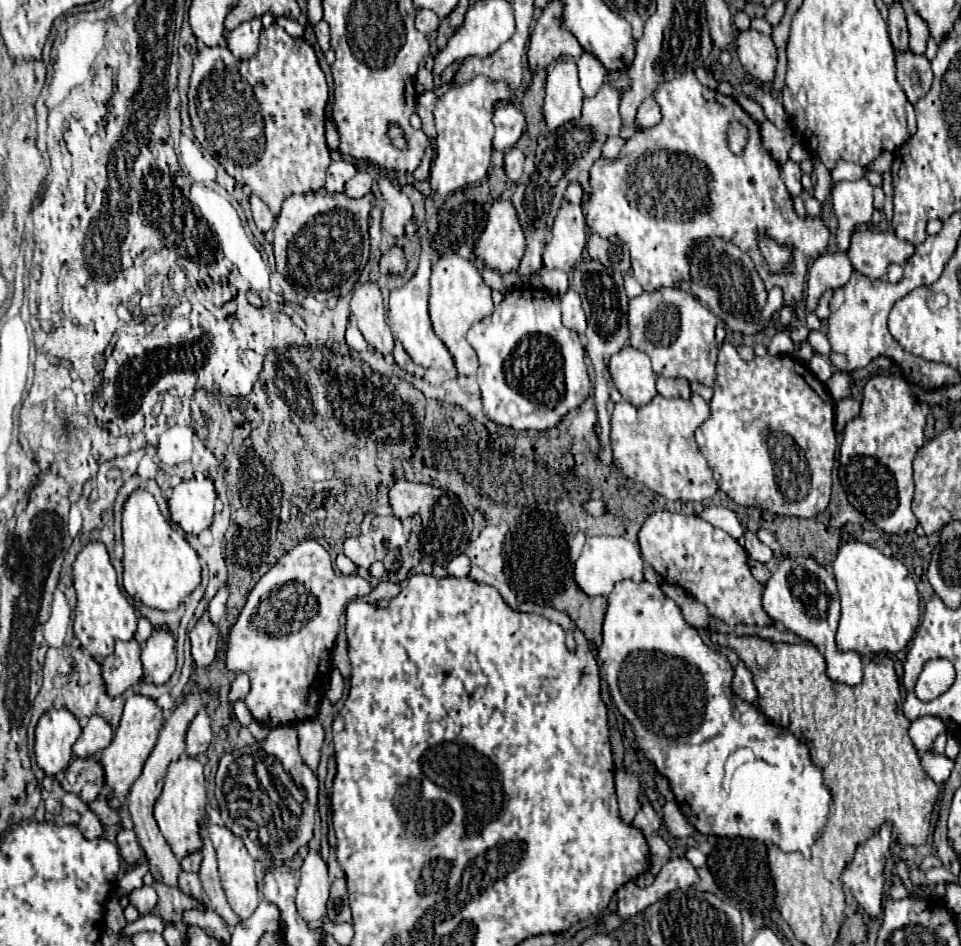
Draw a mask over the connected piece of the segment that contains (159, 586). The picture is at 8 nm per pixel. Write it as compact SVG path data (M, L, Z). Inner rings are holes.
M136 490L126 506L122 518L124 530L124 590L148 608L176 610L180 602L200 584L200 560L196 550L186 542L184 534L172 528L158 510L156 500L146 490Z

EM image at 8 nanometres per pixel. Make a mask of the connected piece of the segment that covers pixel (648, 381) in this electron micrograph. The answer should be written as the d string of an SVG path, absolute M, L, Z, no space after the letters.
M626 346L622 352L614 354L608 364L610 376L622 400L640 408L648 404L658 392L654 386L654 372L650 368L650 358L642 356L642 352Z

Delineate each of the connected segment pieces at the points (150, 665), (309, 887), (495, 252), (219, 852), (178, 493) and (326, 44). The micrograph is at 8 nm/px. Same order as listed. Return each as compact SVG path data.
M166 628L156 630L142 648L144 678L152 684L166 684L176 668L176 640Z
M308 852L300 868L296 906L300 916L312 930L324 930L328 890L330 890L328 866L324 864L318 852Z
M494 200L488 216L486 226L480 234L476 256L492 270L500 274L516 272L522 252L526 246L526 238L522 236L522 226L514 216L512 202Z
M208 824L208 836L216 848L216 858L218 858L218 872L220 872L220 882L226 892L226 898L232 906L232 910L240 918L248 918L256 908L258 908L258 880L256 880L256 866L254 858L248 854L244 842L240 836L236 836L230 828L218 826L218 824Z
M192 478L174 486L168 498L170 520L186 534L200 534L212 524L216 490L210 478Z
M322 20L314 26L314 32L316 32L316 38L318 38L318 44L320 44L322 52L328 52L330 50L330 26Z

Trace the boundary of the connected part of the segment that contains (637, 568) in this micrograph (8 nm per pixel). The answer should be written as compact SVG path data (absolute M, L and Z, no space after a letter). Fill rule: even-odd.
M590 536L586 538L584 552L574 564L574 580L580 590L588 596L608 596L614 590L614 584L620 580L636 580L640 582L642 576L642 556L640 548L622 538L622 536Z

